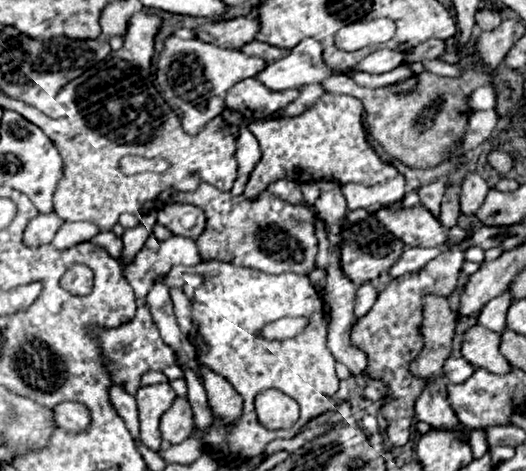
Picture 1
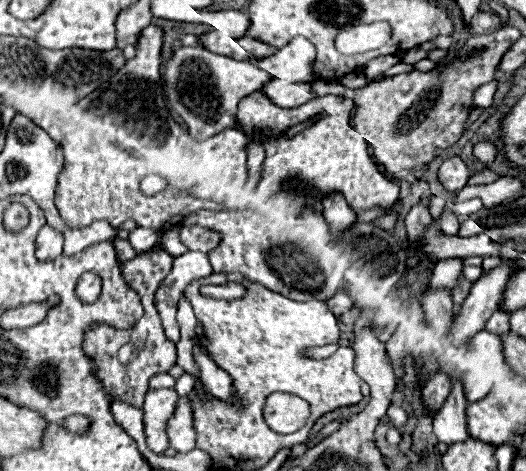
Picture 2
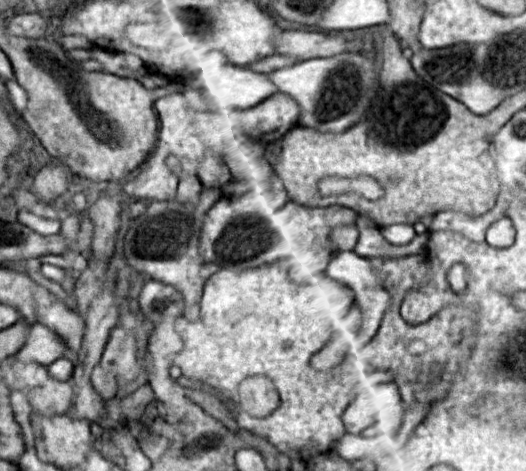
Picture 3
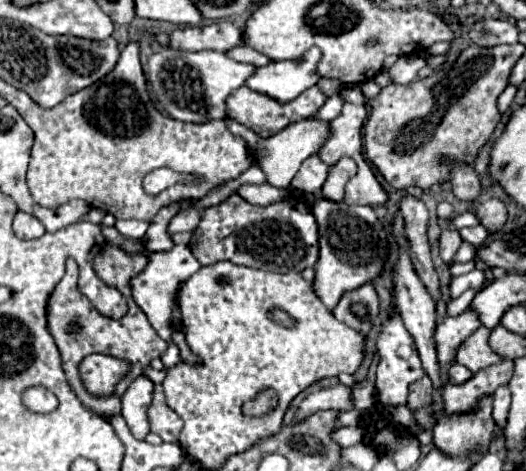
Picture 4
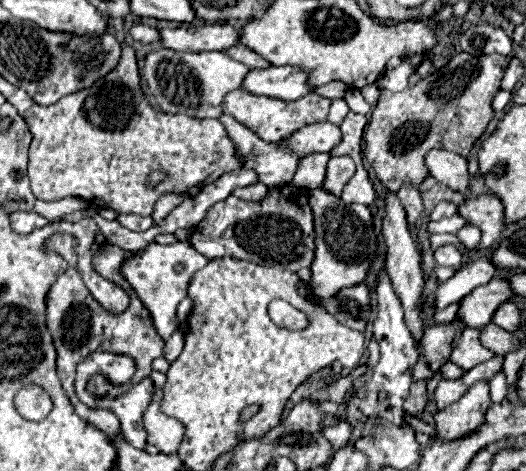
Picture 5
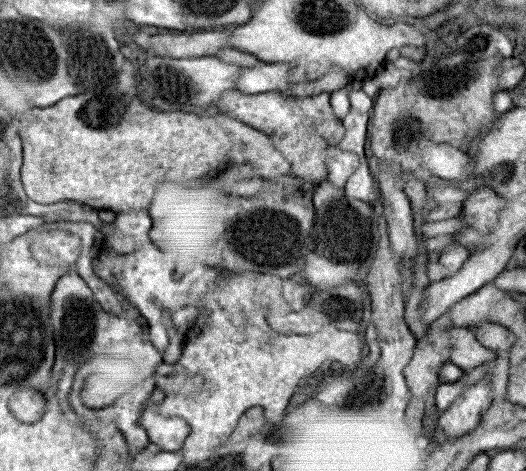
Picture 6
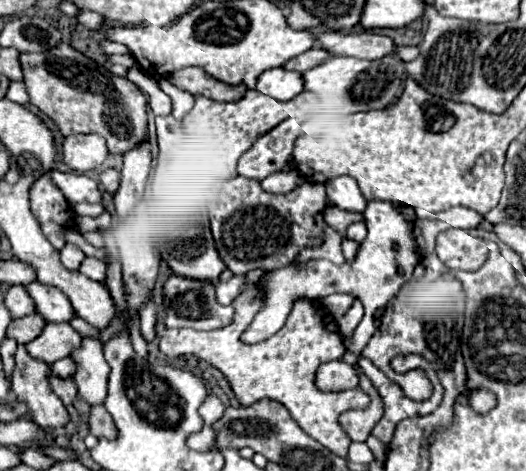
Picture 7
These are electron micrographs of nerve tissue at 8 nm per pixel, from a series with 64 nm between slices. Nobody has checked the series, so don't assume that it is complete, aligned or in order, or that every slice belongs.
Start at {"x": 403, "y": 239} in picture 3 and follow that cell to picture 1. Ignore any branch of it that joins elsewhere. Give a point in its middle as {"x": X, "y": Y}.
{"x": 133, "y": 240}

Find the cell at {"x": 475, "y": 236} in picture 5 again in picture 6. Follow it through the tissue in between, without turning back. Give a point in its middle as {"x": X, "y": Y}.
{"x": 466, "y": 238}

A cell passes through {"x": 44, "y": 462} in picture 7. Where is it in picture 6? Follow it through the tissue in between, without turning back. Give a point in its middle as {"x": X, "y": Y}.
{"x": 481, "y": 464}

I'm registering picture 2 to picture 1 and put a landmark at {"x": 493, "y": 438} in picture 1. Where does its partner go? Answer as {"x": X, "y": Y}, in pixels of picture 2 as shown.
{"x": 512, "y": 461}

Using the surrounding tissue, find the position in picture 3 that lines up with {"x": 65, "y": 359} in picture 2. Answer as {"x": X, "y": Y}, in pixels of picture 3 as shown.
{"x": 480, "y": 345}

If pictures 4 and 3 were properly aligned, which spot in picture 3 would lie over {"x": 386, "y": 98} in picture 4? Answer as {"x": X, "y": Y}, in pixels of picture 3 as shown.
{"x": 136, "y": 92}

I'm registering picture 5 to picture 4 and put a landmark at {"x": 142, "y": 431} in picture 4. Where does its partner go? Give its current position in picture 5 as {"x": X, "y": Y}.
{"x": 140, "y": 438}

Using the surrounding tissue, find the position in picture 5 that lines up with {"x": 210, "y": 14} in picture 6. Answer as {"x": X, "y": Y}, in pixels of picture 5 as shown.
{"x": 210, "y": 8}

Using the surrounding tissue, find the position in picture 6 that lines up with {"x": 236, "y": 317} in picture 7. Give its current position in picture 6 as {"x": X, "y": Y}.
{"x": 284, "y": 323}

